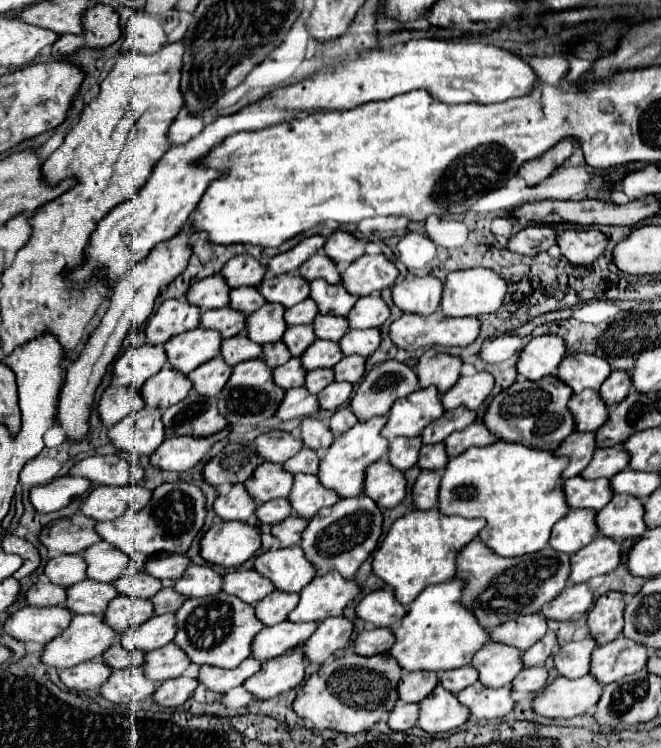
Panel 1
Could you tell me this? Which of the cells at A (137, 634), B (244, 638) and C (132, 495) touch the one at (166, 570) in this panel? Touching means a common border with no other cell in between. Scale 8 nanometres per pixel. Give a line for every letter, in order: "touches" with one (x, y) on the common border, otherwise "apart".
A: apart
B: apart
C: apart

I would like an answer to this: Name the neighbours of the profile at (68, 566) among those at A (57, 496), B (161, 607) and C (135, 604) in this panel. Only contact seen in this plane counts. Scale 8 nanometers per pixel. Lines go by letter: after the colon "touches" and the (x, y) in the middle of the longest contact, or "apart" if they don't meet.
A: apart
B: apart
C: apart

